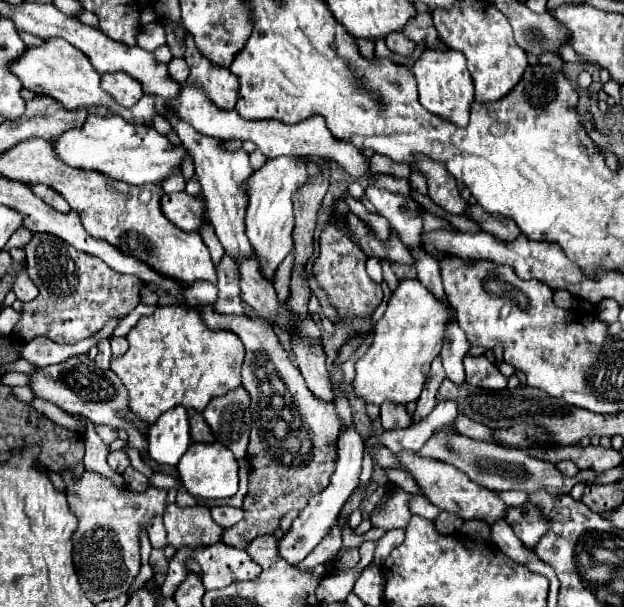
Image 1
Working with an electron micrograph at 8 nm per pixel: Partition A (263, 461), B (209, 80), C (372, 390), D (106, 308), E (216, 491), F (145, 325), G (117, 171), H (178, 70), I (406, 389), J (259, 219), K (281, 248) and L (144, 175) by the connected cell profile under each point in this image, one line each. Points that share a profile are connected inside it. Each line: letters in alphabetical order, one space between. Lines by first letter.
A
B
C I
D
E
F
G L
H
J K

